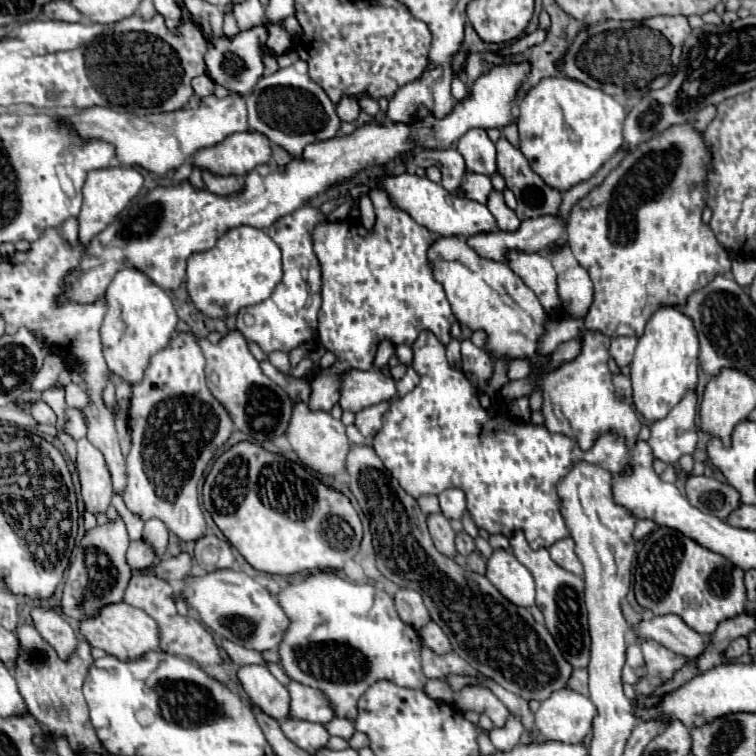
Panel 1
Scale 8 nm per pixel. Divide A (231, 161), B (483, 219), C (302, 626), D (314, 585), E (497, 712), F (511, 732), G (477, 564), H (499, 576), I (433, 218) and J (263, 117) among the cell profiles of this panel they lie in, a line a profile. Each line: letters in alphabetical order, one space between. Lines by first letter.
A
B I
C D
E
F
G
H
J

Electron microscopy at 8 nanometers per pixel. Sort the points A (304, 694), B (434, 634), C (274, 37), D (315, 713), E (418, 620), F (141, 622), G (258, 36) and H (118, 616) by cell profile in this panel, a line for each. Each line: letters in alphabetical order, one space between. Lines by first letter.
A D
B
C
E
F H
G

